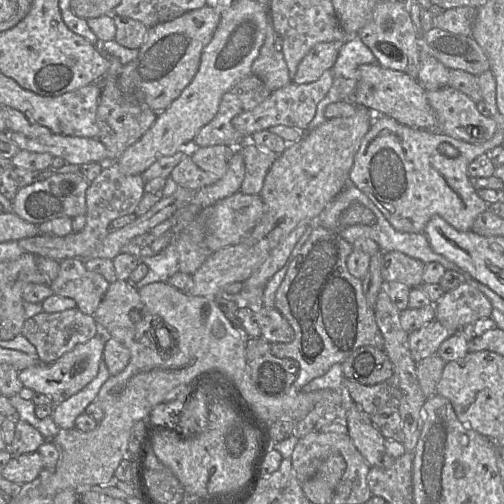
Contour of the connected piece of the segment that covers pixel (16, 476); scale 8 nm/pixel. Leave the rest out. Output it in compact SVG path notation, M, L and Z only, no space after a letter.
M39 452L12 456L1 476L6 480L25 485L34 482L45 469Z

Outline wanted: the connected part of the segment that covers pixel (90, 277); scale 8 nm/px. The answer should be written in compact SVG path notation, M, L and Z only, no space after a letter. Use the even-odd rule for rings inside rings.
M79 258L60 261L58 276L49 285L53 294L75 300L77 308L94 315L110 284L100 274L89 271Z

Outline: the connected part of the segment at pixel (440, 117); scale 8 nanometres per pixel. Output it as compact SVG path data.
M447 85L427 91L426 96L437 119L436 129L427 131L470 144L480 144L494 136L497 129L495 120L480 114L476 103L463 92Z

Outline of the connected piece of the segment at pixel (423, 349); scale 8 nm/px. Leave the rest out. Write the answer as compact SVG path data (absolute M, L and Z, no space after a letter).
M436 319L410 333L408 343L413 360L417 363L436 354L441 343L453 333Z

